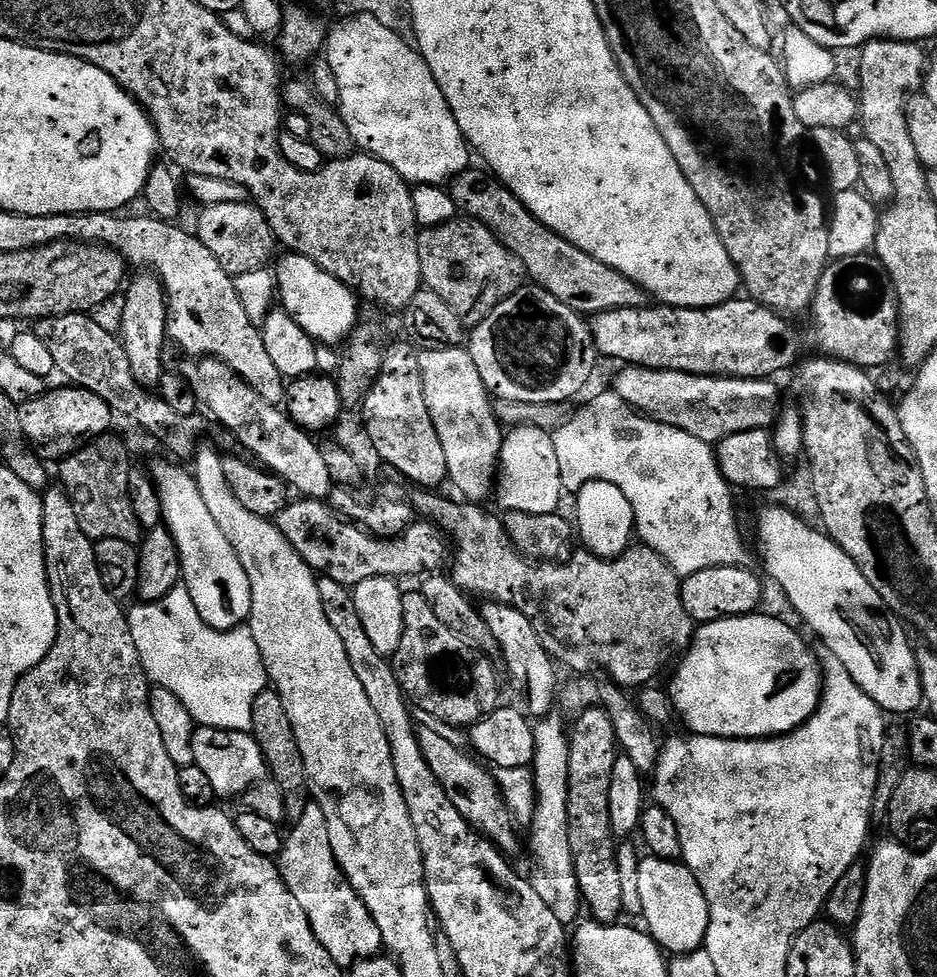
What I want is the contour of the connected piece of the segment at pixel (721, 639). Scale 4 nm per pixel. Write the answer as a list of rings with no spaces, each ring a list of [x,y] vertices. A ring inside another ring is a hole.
[[[760,615],[731,616],[699,625],[691,646],[679,657],[670,695],[675,715],[680,715],[691,735],[723,740],[767,740],[792,732],[815,714],[824,690],[824,673],[817,653],[808,649],[807,642],[786,621]]]

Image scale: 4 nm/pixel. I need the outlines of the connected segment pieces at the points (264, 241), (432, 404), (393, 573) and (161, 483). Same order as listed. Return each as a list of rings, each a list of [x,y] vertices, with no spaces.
[[[222,202],[209,204],[200,216],[198,235],[200,240],[222,262],[222,270],[226,270],[233,278],[242,274],[250,274],[254,270],[265,267],[273,259],[272,251],[278,248],[278,241],[270,230],[270,222],[262,214],[255,203]]]
[[[467,347],[428,348],[419,353],[422,386],[426,390],[426,406],[438,430],[442,450],[446,450],[448,480],[468,502],[484,502],[493,495],[498,481],[500,451],[505,429],[496,414],[493,397],[474,366]]]
[[[296,498],[275,516],[274,522],[282,530],[282,534],[286,534],[286,538],[298,550],[301,558],[311,566],[313,572],[326,578],[334,578],[334,582],[351,589],[366,582],[366,578],[420,578],[425,574],[439,573],[450,564],[448,537],[437,524],[423,518],[409,524],[401,535],[385,538],[341,516],[333,510],[331,503],[311,498]]]
[[[168,463],[172,464],[151,465],[150,471],[162,502],[163,527],[178,546],[182,586],[194,598],[194,610],[198,610],[208,625],[219,632],[229,632],[231,628],[241,627],[252,613],[250,578],[242,562],[238,562],[230,538],[222,534],[218,522],[210,515],[210,506],[206,506],[206,498],[198,490],[195,475],[179,463]]]

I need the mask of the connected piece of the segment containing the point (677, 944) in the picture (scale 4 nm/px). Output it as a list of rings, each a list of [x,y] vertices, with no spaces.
[[[648,854],[641,859],[638,873],[642,920],[648,923],[647,934],[673,957],[703,949],[706,930],[710,926],[710,910],[706,894],[702,894],[702,886],[698,886],[698,878],[694,878],[688,865]]]

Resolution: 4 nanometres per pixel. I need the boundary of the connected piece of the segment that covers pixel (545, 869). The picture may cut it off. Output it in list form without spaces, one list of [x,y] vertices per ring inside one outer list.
[[[553,714],[537,721],[535,730],[535,758],[532,763],[536,790],[536,809],[530,827],[532,866],[528,879],[564,927],[573,927],[582,916],[583,896],[574,870],[573,850],[569,836],[569,746],[567,725]]]

